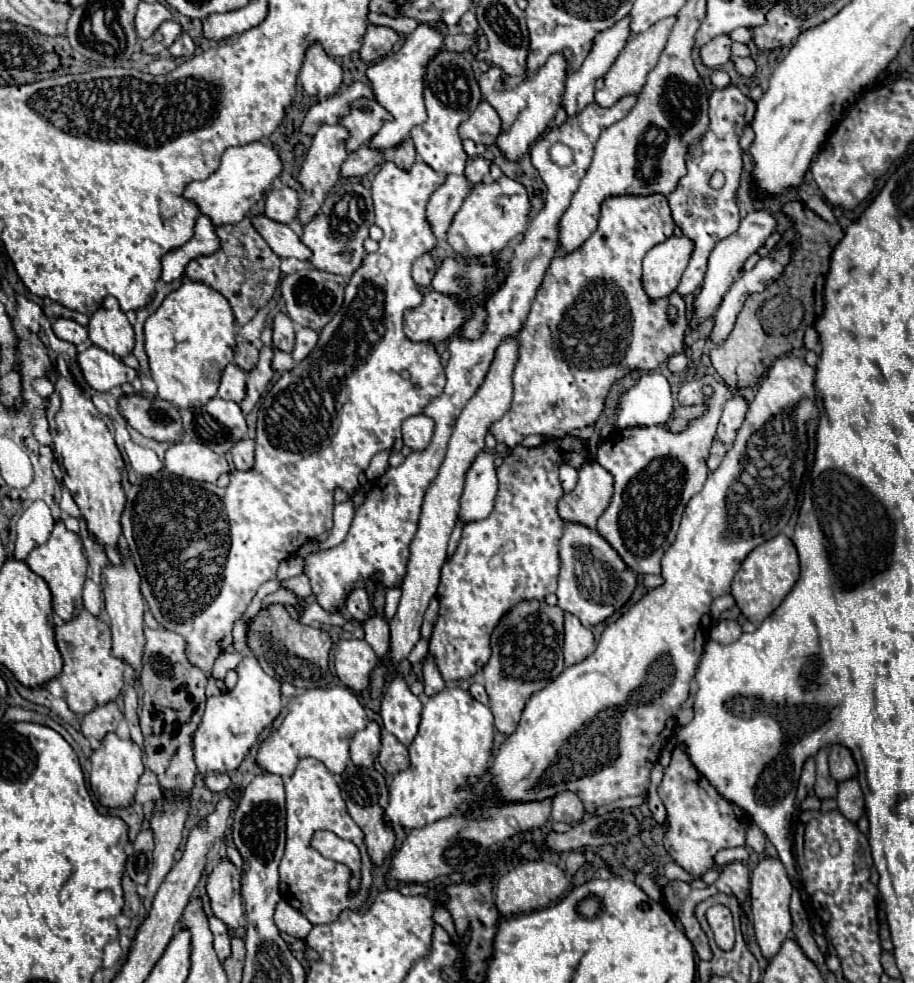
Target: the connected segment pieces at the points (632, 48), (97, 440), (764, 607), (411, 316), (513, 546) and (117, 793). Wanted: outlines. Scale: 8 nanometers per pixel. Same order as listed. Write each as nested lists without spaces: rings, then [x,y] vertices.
[[[668,17],[668,19],[662,19],[658,23],[654,23],[646,33],[640,33],[636,37],[632,37],[624,49],[620,51],[620,55],[616,57],[616,61],[612,63],[612,67],[608,69],[608,73],[604,75],[604,87],[600,91],[596,91],[596,103],[602,105],[602,107],[612,107],[614,103],[620,101],[620,97],[626,97],[626,95],[638,95],[642,85],[646,83],[646,75],[650,69],[654,69],[664,45],[666,45],[666,39],[668,39],[668,33],[674,25],[674,17]]]
[[[54,371],[52,375],[52,383],[54,383],[54,395],[48,399],[46,405],[46,415],[48,415],[48,423],[50,423],[50,433],[52,433],[52,445],[54,451],[60,459],[60,463],[64,465],[64,485],[70,489],[76,505],[80,507],[82,517],[86,519],[88,525],[88,533],[94,535],[94,539],[106,549],[114,549],[116,553],[120,553],[118,549],[118,539],[122,535],[122,525],[120,525],[120,517],[126,505],[126,495],[122,489],[122,475],[126,471],[122,455],[114,443],[114,427],[112,421],[100,413],[96,409],[96,405],[82,397],[82,393],[74,387],[74,383],[70,383],[66,377],[62,377],[58,371]]]
[[[780,533],[780,535],[772,537],[770,541],[758,545],[758,549],[754,549],[746,557],[742,567],[734,575],[732,597],[736,599],[736,605],[740,607],[742,615],[748,621],[752,621],[754,625],[760,625],[782,603],[782,599],[788,595],[788,591],[794,587],[798,573],[800,573],[800,569],[798,569],[796,547],[792,545],[792,541],[786,535]]]
[[[426,291],[422,305],[404,313],[404,333],[414,343],[436,345],[450,339],[468,313],[454,297]]]
[[[566,435],[560,441],[542,441],[536,447],[516,445],[510,449],[510,455],[504,457],[504,463],[498,467],[500,491],[496,497],[496,507],[490,517],[482,521],[470,521],[464,525],[462,539],[454,555],[442,567],[442,579],[438,585],[438,621],[432,631],[430,651],[436,655],[436,663],[444,675],[444,681],[460,681],[476,675],[486,661],[490,659],[490,633],[498,621],[516,607],[516,603],[538,599],[542,601],[548,593],[556,591],[558,573],[560,573],[560,539],[564,531],[564,521],[558,517],[558,501],[564,491],[558,479],[560,463],[580,469],[588,463],[588,441],[580,437]]]
[[[108,733],[100,741],[100,749],[94,751],[90,757],[90,763],[92,763],[90,785],[92,785],[92,791],[102,807],[106,807],[106,809],[128,807],[134,801],[138,779],[144,773],[140,755],[142,755],[142,749],[134,741],[124,741],[124,739],[116,737],[114,733]]]

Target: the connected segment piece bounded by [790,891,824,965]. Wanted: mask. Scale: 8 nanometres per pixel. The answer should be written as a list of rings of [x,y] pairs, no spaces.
[[[798,891],[792,893],[790,915],[792,915],[792,921],[794,921],[794,927],[792,927],[794,941],[802,947],[802,951],[806,953],[806,957],[812,963],[816,963],[816,965],[824,963],[824,953],[820,951],[820,947],[816,945],[816,941],[814,941],[814,937],[810,933],[810,925],[808,925],[808,919],[806,919],[806,913],[804,913],[804,907],[802,907],[802,901],[800,901]]]

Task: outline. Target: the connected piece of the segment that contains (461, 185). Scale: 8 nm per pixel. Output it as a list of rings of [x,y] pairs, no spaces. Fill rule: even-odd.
[[[448,175],[446,183],[440,185],[428,201],[426,219],[432,229],[448,229],[454,213],[470,193],[470,185],[462,175]]]

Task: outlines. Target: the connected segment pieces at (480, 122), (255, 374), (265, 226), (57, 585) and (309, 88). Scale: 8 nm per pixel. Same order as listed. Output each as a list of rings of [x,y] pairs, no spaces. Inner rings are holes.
[[[480,103],[476,111],[458,127],[458,133],[462,139],[472,139],[476,143],[492,145],[496,135],[500,133],[500,117],[492,109],[490,103]]]
[[[262,347],[260,349],[260,361],[258,361],[258,365],[248,373],[246,397],[240,403],[240,409],[242,409],[244,415],[248,415],[252,411],[252,407],[256,405],[256,401],[260,399],[260,395],[264,393],[268,381],[274,375],[274,371],[270,367],[270,359],[272,359],[272,347]]]
[[[258,215],[258,217],[250,217],[254,229],[266,239],[266,243],[270,245],[270,249],[280,255],[280,257],[298,257],[302,261],[306,261],[310,257],[310,251],[306,249],[306,245],[302,245],[302,241],[298,239],[298,235],[284,223],[272,221],[266,215]]]
[[[58,521],[56,527],[54,527],[54,531],[52,531],[52,535],[50,535],[50,539],[44,545],[32,549],[32,553],[26,559],[26,565],[48,583],[48,587],[52,591],[54,613],[62,621],[70,621],[76,615],[76,609],[82,603],[82,589],[84,589],[86,567],[88,567],[88,561],[86,561],[86,557],[82,553],[82,541],[80,541],[80,537],[76,533],[68,531]]]
[[[312,43],[304,55],[300,81],[308,95],[330,97],[342,83],[342,67],[326,55],[320,43]]]

